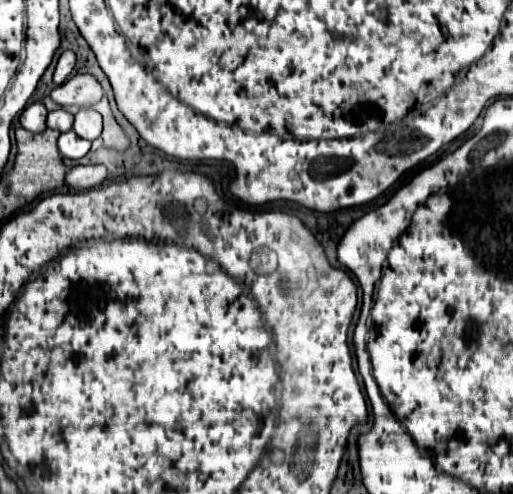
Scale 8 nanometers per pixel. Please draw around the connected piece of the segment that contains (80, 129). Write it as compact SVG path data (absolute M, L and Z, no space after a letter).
M83 108L75 114L75 124L73 130L85 138L85 140L95 140L101 136L101 114L97 114L93 108Z

